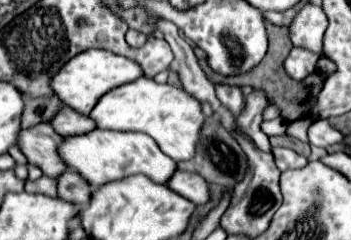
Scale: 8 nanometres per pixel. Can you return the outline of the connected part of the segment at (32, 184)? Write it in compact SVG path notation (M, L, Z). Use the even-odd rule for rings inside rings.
M42 175L40 179L36 181L26 181L26 191L28 193L42 193L42 195L48 195L48 197L54 197L56 195L56 179L52 177L46 177Z

